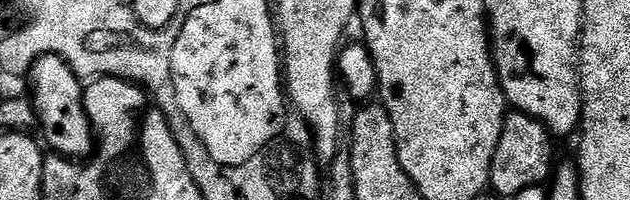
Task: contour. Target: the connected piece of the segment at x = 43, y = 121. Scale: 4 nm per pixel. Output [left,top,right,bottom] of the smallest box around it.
[26,56,94,160]

